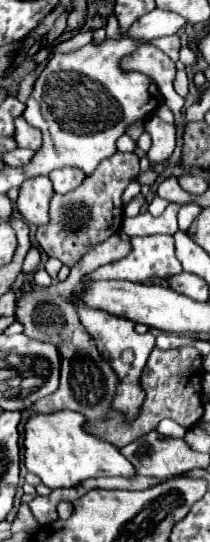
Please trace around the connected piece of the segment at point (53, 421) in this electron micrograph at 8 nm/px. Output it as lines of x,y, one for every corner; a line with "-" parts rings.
72,410
50,414
32,412
24,424
24,464
28,472
38,474
48,488
74,486
94,476
134,476
134,466
118,452
118,448
84,430
86,418

